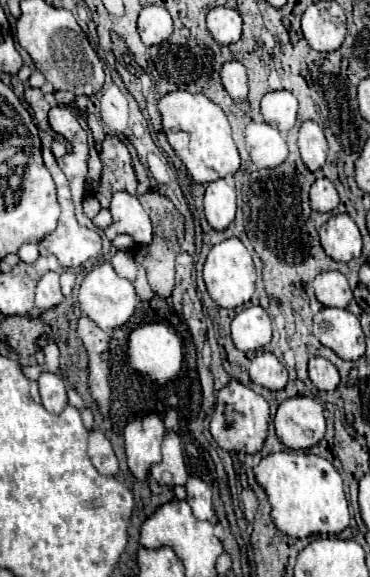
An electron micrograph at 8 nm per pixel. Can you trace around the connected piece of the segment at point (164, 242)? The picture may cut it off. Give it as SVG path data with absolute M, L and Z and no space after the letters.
M148 190L146 194L138 196L138 200L144 206L144 210L150 214L150 220L154 226L154 240L148 246L140 246L134 252L134 258L136 258L136 262L140 262L146 268L148 284L152 286L152 290L162 298L168 298L174 290L174 272L176 272L174 260L180 250L180 242L184 240L184 216L174 208L174 204L164 194L160 194L156 190Z

